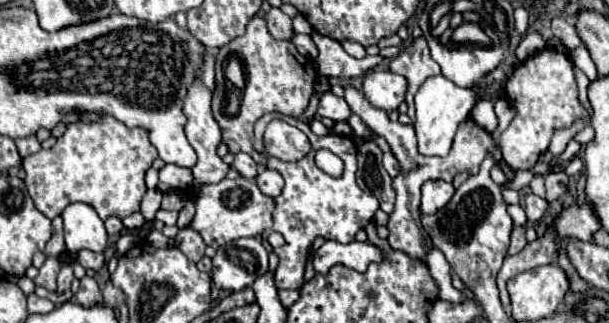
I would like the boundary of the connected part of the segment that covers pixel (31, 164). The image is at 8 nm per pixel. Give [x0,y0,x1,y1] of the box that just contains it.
[22,115,158,219]

